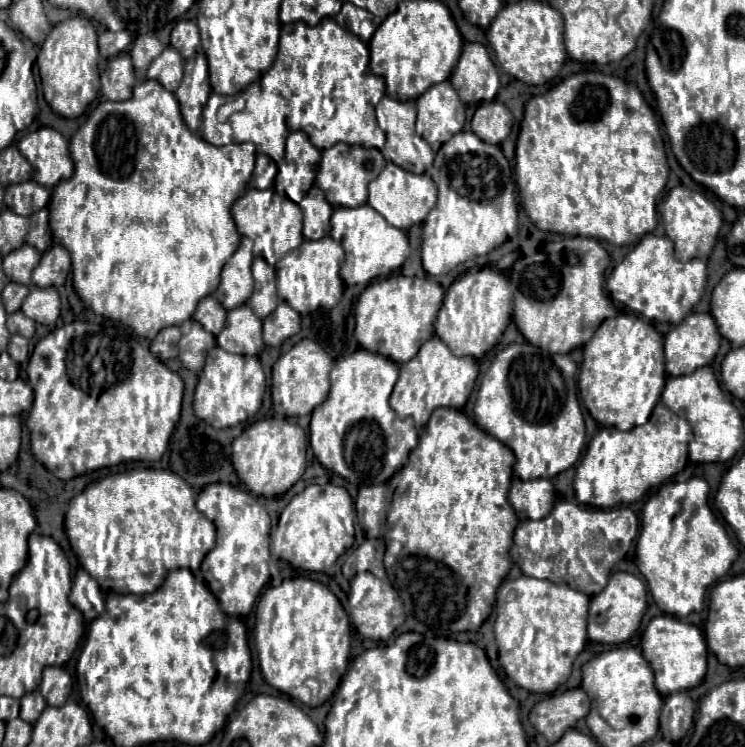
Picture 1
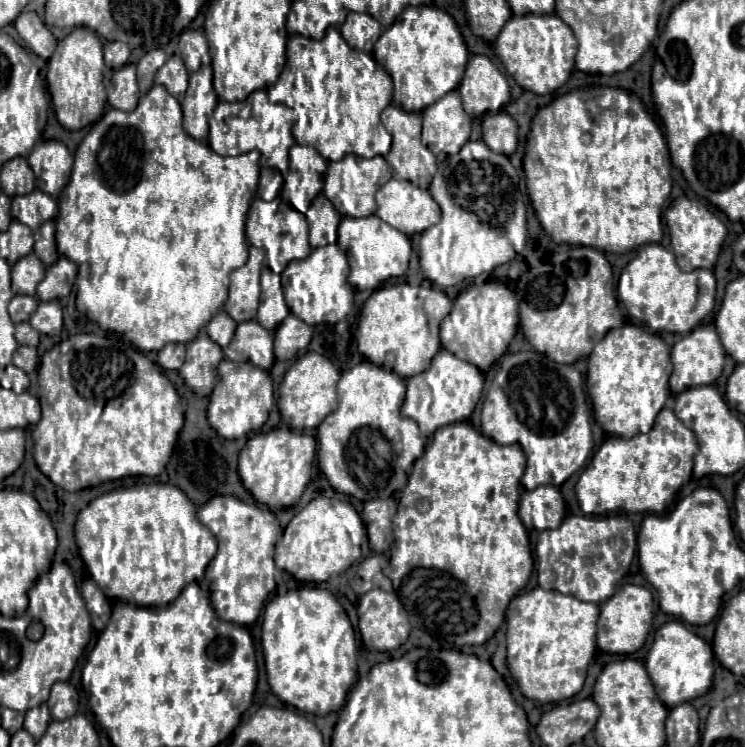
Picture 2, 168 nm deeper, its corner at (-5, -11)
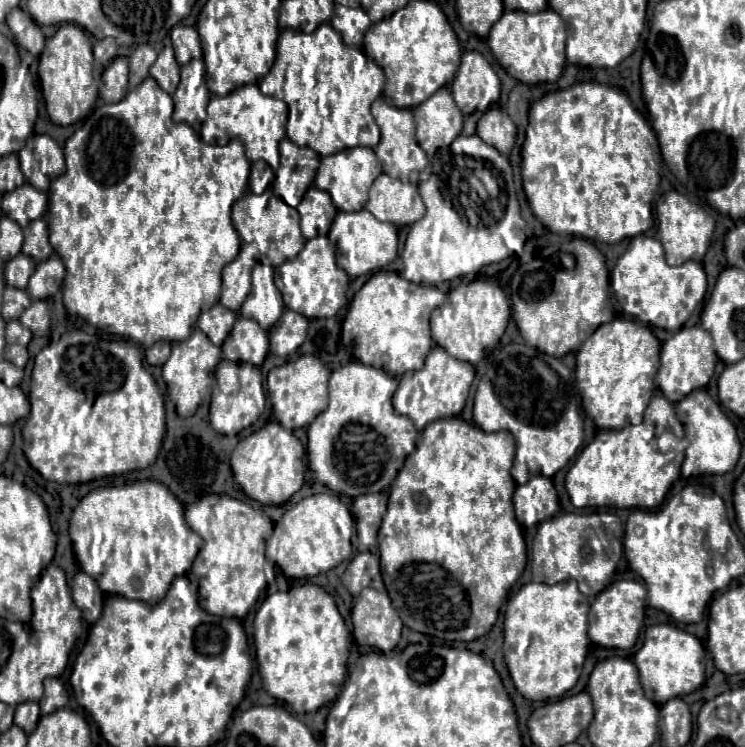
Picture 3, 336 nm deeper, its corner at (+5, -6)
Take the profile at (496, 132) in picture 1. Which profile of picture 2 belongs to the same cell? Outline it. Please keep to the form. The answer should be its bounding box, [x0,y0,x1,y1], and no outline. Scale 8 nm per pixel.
[482,112,518,156]

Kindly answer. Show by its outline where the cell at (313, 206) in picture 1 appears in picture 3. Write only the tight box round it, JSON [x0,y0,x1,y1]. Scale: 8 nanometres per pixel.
[296,185,336,239]

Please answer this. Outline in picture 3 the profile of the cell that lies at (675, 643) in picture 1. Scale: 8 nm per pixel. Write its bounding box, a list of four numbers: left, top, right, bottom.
[634,625,704,705]

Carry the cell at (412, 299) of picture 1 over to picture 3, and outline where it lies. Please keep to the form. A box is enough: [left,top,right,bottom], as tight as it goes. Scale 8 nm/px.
[342,271,446,377]

